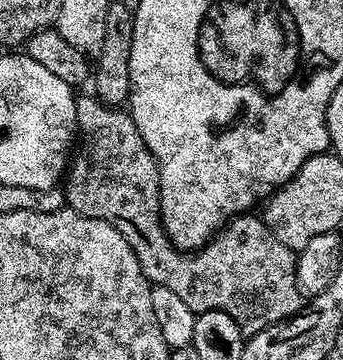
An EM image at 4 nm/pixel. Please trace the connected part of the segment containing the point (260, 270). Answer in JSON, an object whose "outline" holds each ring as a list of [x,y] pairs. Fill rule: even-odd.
{"outline":[[[84,96],[78,98],[76,104],[76,120],[78,121],[77,137],[80,141],[76,146],[76,153],[73,155],[72,161],[68,166],[68,173],[64,178],[64,193],[66,195],[66,206],[75,210],[78,214],[84,216],[92,216],[93,218],[102,218],[108,224],[112,224],[112,228],[116,228],[116,232],[120,232],[120,236],[124,236],[124,240],[128,240],[128,244],[132,244],[132,252],[136,252],[136,260],[140,260],[140,268],[142,275],[155,286],[163,286],[171,292],[176,292],[176,296],[180,296],[180,300],[184,300],[184,304],[188,304],[188,308],[194,310],[195,315],[203,314],[209,310],[219,310],[220,312],[228,312],[228,316],[232,316],[232,320],[236,320],[236,324],[240,324],[242,333],[249,336],[260,332],[269,326],[275,326],[277,322],[284,322],[288,318],[294,317],[304,306],[304,295],[298,288],[298,281],[294,275],[294,264],[296,261],[295,251],[289,250],[284,244],[280,244],[280,240],[276,240],[276,236],[272,236],[272,232],[262,221],[261,217],[255,216],[253,213],[247,212],[239,214],[237,218],[231,218],[209,242],[200,250],[187,252],[185,250],[177,250],[172,244],[172,240],[166,235],[166,230],[162,227],[162,217],[160,216],[160,176],[158,175],[158,165],[152,156],[152,152],[148,148],[148,144],[144,144],[144,136],[140,136],[140,128],[136,128],[134,119],[130,117],[125,109],[105,106],[99,102],[97,97]]]}

